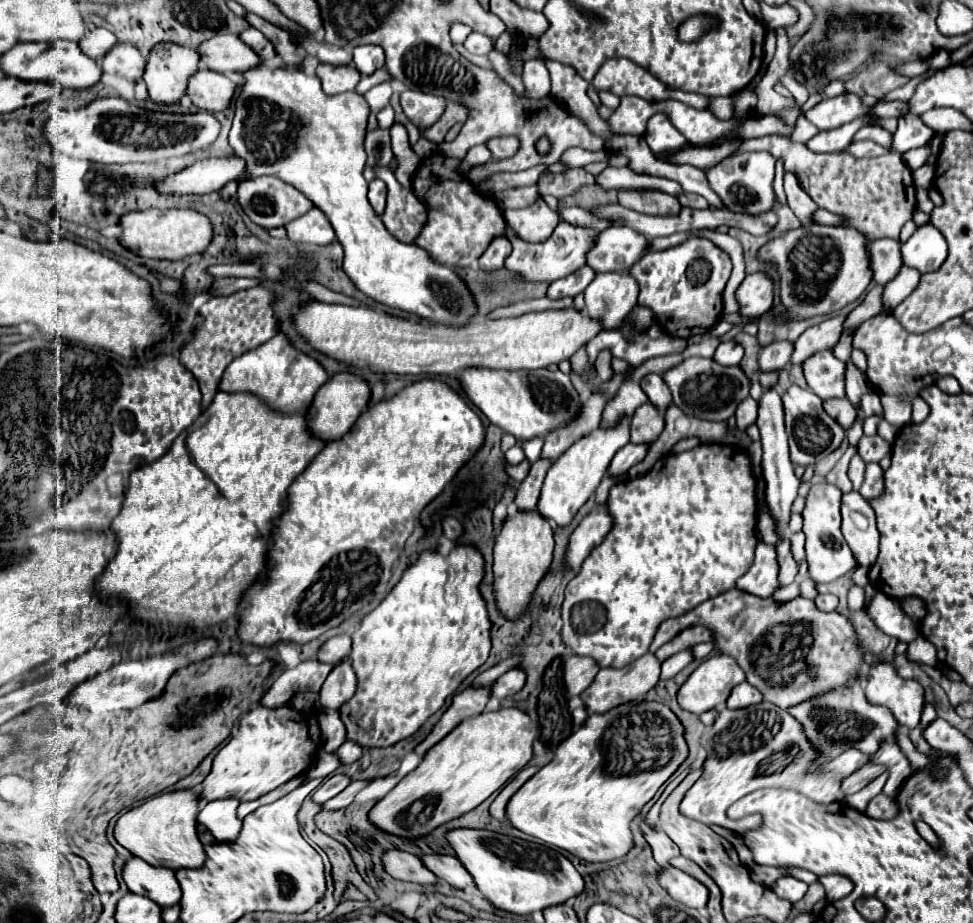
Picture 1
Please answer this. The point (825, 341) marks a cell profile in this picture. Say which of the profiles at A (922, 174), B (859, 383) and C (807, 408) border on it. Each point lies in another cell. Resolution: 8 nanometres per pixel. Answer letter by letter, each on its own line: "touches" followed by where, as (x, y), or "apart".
A: apart
B: apart
C: apart

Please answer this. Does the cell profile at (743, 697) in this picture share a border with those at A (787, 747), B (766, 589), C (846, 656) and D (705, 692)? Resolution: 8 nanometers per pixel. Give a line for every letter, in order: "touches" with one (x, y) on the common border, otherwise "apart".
A: touches (743, 707)
B: apart
C: touches (755, 688)
D: touches (732, 689)

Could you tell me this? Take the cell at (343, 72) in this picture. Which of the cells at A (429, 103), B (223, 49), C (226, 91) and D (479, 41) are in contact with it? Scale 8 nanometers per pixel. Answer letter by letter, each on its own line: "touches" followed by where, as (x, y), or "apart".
A: apart
B: apart
C: apart
D: apart

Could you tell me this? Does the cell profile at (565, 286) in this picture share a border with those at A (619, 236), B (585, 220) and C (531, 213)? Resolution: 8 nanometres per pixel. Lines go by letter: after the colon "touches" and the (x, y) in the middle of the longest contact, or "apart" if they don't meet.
A: touches (591, 268)
B: apart
C: apart

